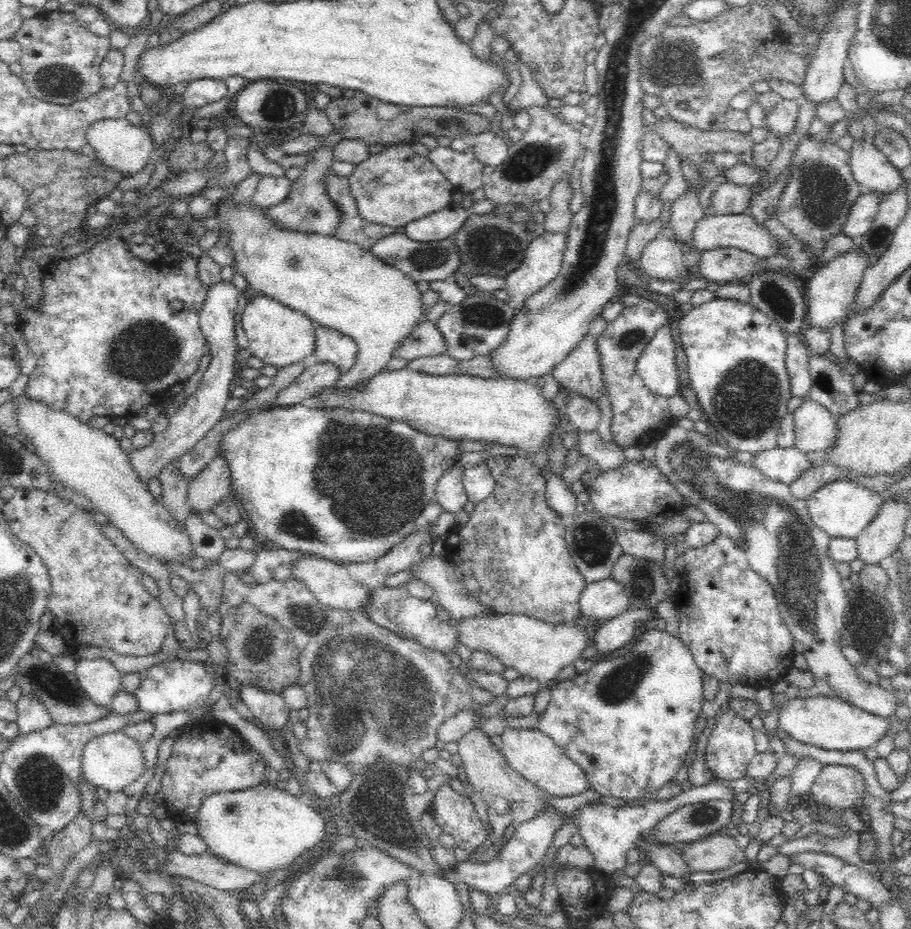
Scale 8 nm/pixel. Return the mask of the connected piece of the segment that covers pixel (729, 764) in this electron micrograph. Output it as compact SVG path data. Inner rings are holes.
M726 706L720 710L715 718L718 719L718 722L716 722L716 728L708 738L706 753L704 754L710 772L720 781L746 778L748 764L750 764L752 757L758 753L750 724Z

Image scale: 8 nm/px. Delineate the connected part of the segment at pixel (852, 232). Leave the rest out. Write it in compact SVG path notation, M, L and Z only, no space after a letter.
M869 192L862 193L859 199L853 204L844 228L844 235L857 240L869 232L872 228L874 217L880 210L880 194Z

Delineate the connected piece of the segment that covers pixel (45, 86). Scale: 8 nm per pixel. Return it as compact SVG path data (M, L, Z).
M73 11L43 12L34 18L24 19L20 30L15 34L15 39L22 49L22 56L19 60L23 70L21 77L31 96L51 104L67 106L78 100L86 100L102 89L101 66L111 49L110 40L92 33Z

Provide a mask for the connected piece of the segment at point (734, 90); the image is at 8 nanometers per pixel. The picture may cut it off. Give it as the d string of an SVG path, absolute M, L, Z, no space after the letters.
M747 4L743 7L735 7L733 11L728 11L727 13L720 15L718 18L715 18L710 22L697 21L691 26L668 27L665 32L662 32L664 35L659 36L656 39L648 39L641 46L641 68L643 68L643 75L641 76L642 88L645 88L646 93L662 97L664 99L666 109L673 117L673 119L678 123L686 124L687 126L695 127L702 131L725 130L725 113L727 112L728 108L730 108L732 99L739 92L746 90L746 88L750 88L754 82L761 80L766 81L768 78L777 78L778 80L785 80L786 82L790 82L796 86L803 85L805 74L808 70L808 65L806 65L807 62L804 60L802 55L790 52L782 48L782 43L785 40L783 40L780 32L777 33L777 31L774 30L774 27L772 27L772 20L770 18L772 18L770 10L762 8L758 5Z

